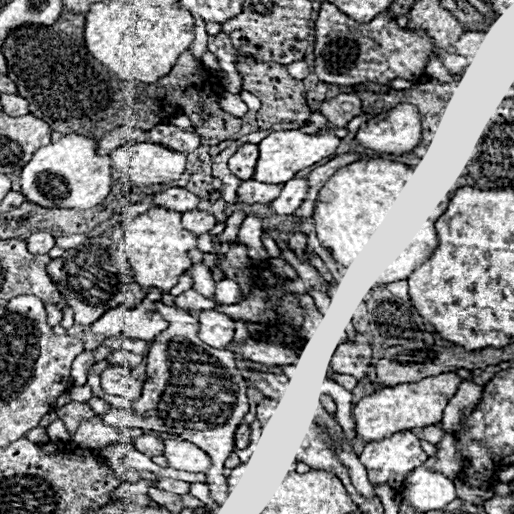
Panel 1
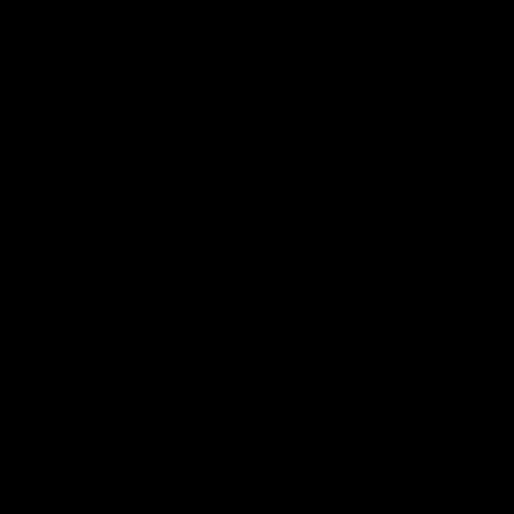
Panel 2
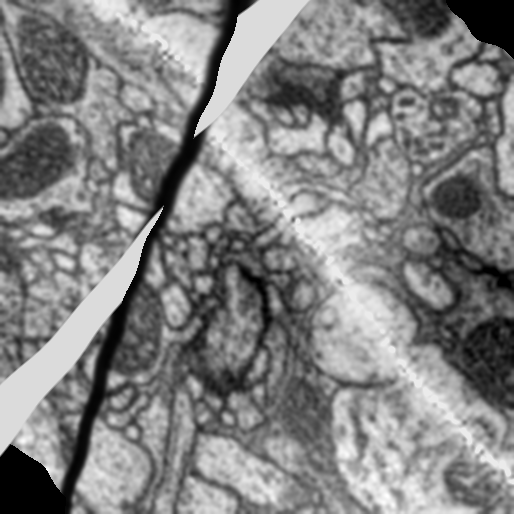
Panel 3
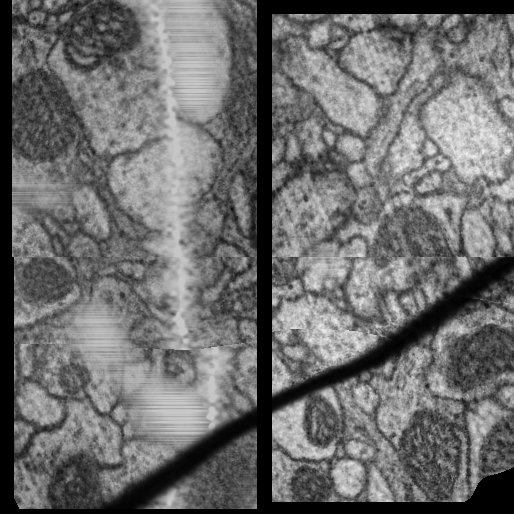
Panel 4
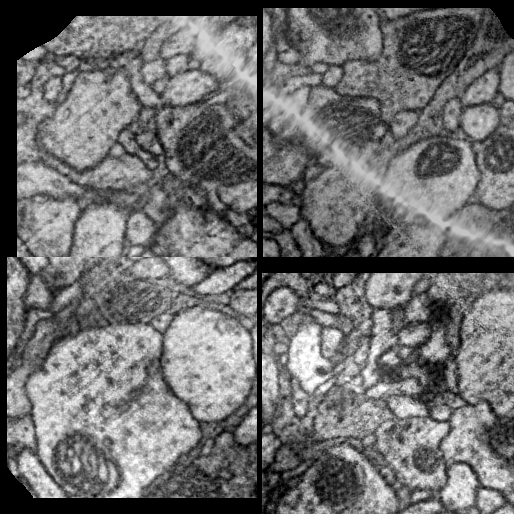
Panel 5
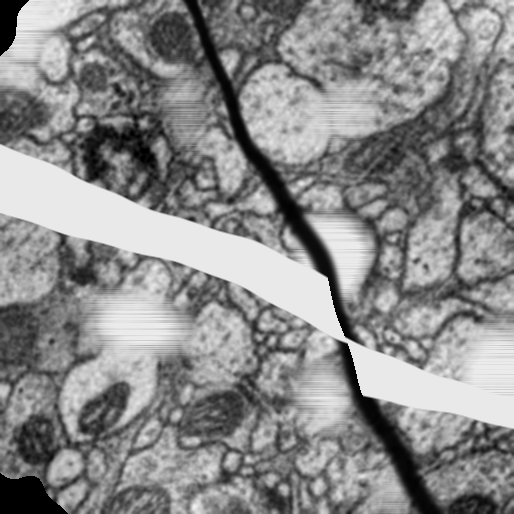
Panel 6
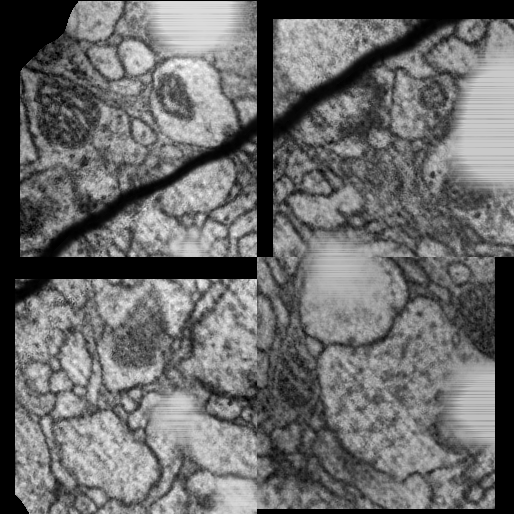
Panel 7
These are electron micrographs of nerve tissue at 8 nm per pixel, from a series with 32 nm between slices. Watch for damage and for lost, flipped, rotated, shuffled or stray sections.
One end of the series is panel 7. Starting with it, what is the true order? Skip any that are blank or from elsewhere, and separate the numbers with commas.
7, 6, 5, 4, 3, 1

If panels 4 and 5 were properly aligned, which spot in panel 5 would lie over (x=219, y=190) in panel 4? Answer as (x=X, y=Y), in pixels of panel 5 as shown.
(x=220, y=301)

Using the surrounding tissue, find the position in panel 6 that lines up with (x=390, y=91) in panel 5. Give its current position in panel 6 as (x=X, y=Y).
(x=168, y=459)

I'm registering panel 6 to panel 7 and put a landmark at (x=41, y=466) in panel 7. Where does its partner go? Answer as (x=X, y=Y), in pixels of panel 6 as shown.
(x=462, y=467)

